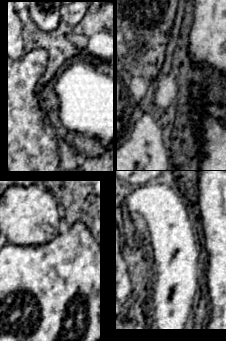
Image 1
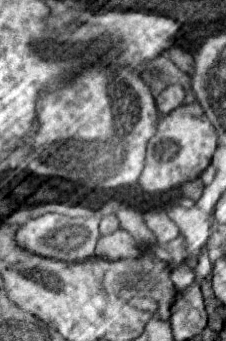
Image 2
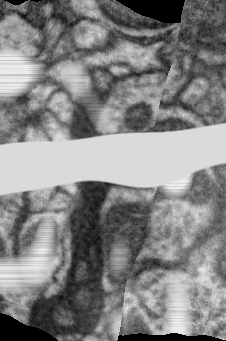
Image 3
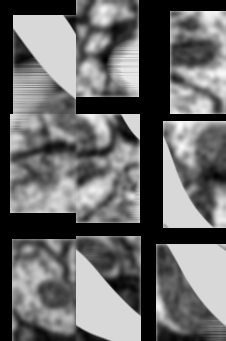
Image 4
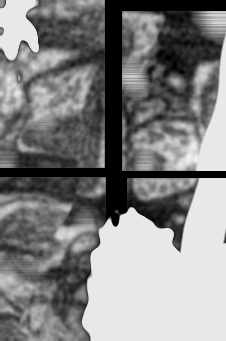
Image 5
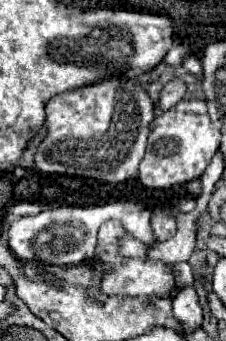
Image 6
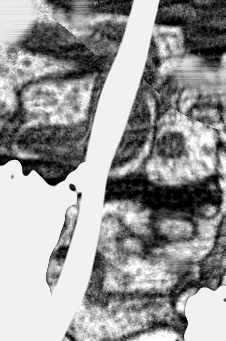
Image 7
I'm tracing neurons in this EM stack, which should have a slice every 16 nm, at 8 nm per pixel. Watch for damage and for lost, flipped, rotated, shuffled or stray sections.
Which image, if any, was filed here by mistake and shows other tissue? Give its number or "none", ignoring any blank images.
1

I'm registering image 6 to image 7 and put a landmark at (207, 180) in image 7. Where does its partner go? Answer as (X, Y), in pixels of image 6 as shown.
(192, 178)

